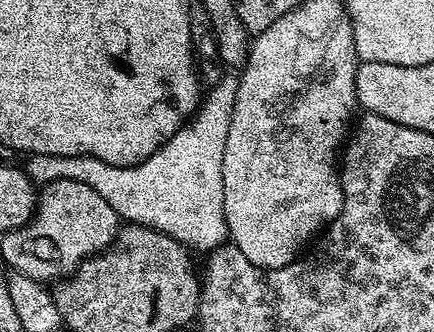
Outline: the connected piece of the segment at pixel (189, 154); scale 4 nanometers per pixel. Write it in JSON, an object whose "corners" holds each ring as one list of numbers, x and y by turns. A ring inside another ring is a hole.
{"corners":[[226,73,209,87,193,117,143,162,134,166,117,166,90,154,31,154,24,163,26,175,35,184,80,180,80,184,88,184,92,192,108,200,119,219,136,226,151,226,190,248,196,246,207,252,217,250,228,238,226,218,222,215,224,144,228,144,228,124,232,124,232,108,236,104,239,80,237,73],[194,210,198,214,206,214,202,222,194,222]]}

